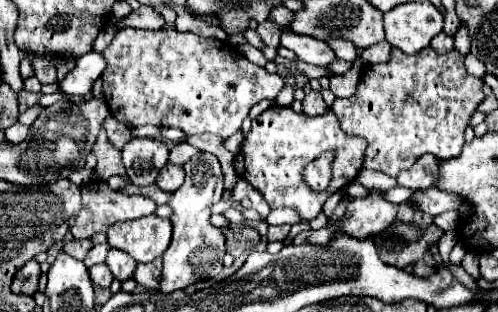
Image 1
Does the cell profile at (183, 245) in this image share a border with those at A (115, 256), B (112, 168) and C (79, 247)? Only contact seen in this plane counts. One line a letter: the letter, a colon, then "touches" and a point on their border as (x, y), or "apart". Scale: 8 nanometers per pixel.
A: apart
B: apart
C: apart

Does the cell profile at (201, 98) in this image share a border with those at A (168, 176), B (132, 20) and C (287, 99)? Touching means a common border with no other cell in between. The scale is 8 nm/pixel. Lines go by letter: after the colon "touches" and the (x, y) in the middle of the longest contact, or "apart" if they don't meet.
A: apart
B: touches (142, 28)
C: touches (281, 90)

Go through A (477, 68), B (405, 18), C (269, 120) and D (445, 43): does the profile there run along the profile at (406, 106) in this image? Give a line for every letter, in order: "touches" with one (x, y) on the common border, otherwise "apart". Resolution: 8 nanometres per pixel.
A: touches (469, 71)
B: touches (410, 54)
C: touches (350, 135)
D: touches (440, 53)

